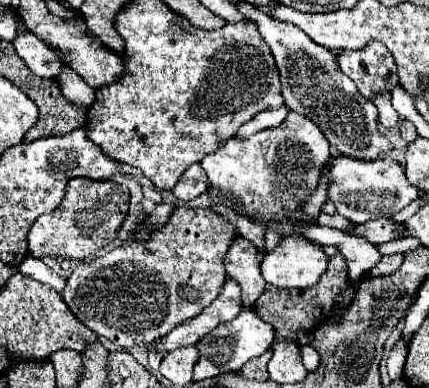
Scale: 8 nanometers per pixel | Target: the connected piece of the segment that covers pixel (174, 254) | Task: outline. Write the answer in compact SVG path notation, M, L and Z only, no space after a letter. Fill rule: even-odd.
M177 206L161 228L151 230L147 240L135 238L137 232L139 224L133 228L131 238L119 248L113 248L101 258L93 258L91 262L77 266L67 278L65 290L61 292L65 304L87 328L91 328L97 336L105 336L121 348L151 344L167 336L183 320L197 316L205 306L209 306L221 292L221 286L227 278L223 258L235 236L235 228L219 218L219 214L211 212L209 208L187 206Z

